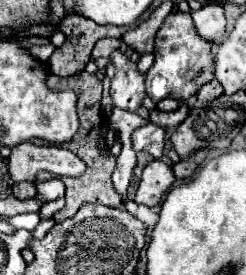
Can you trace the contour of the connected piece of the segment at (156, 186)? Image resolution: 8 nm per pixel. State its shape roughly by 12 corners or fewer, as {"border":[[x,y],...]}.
{"border":[[152,160],[134,202],[156,206],[174,182],[172,166]]}

